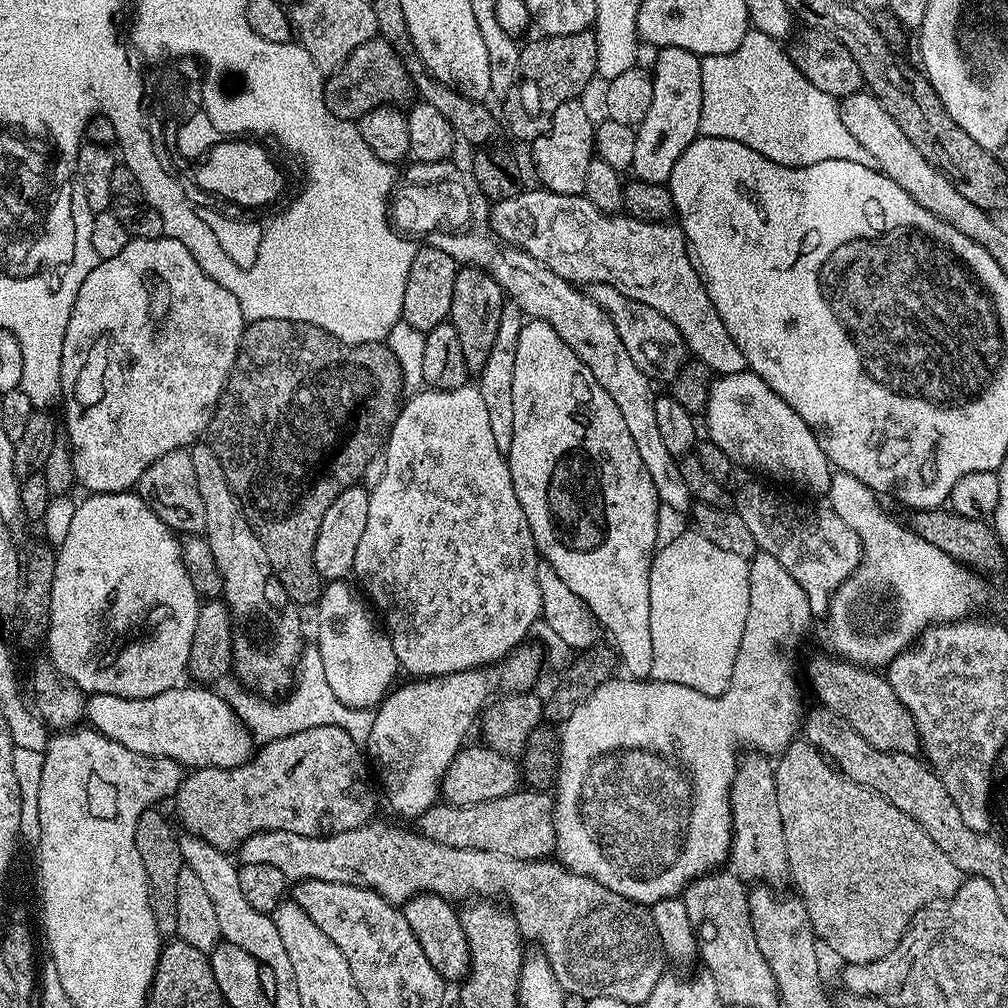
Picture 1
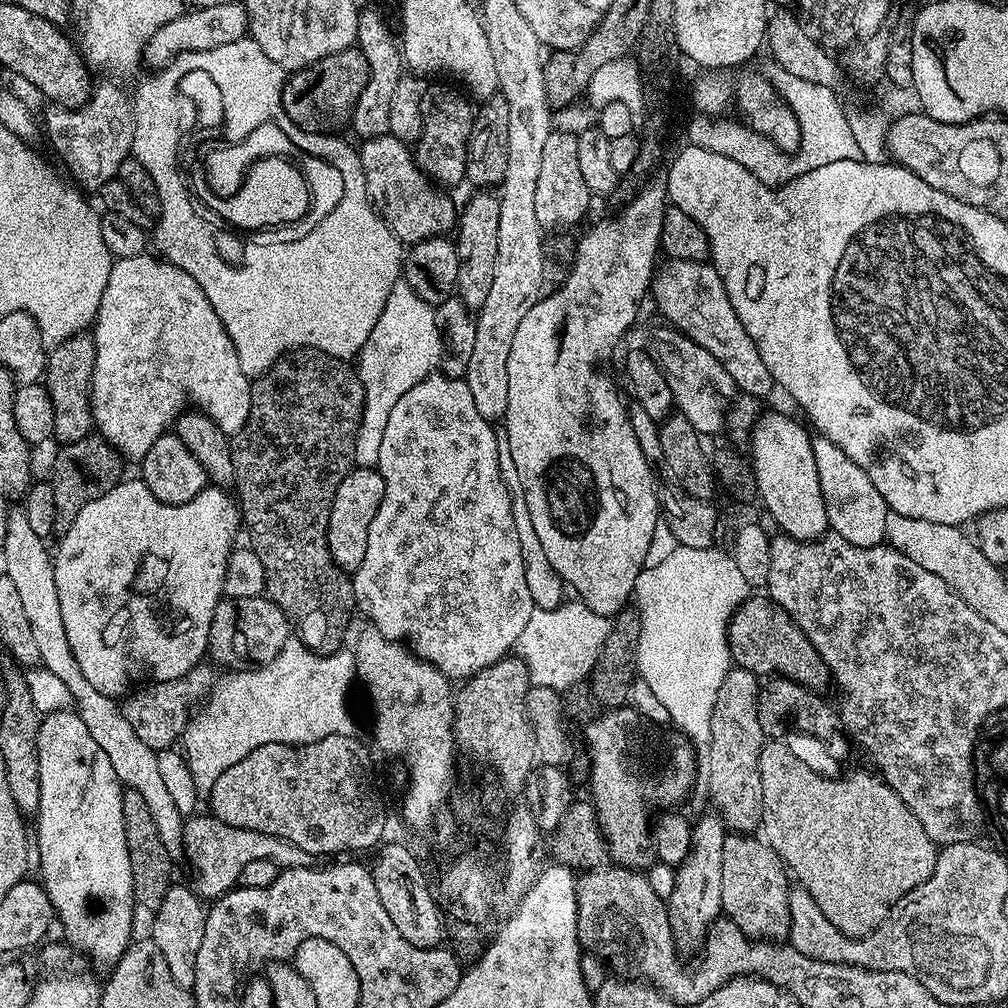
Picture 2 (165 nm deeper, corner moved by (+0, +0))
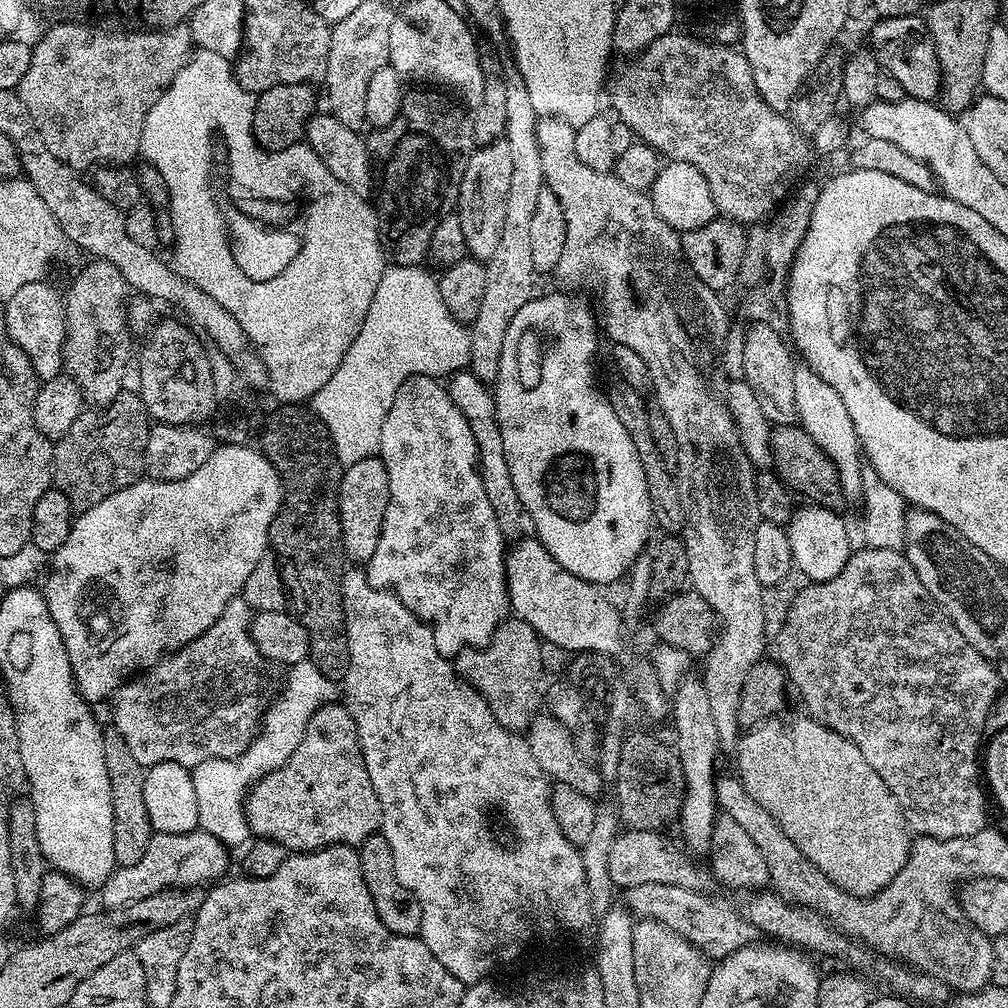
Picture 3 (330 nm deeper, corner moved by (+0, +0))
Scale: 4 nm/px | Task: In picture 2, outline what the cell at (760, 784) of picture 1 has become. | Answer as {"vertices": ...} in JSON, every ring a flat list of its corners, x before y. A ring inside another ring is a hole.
{"vertices":[[733,667,718,690,718,702,710,718,710,750,708,760,708,792,725,829,736,834,752,834,760,828,762,818,762,778,758,774,758,758,764,749,766,734,758,722,756,700,761,681,750,670]]}

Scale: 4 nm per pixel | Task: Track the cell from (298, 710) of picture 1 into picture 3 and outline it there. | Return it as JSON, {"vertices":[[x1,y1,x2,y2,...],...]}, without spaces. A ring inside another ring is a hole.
{"vertices":[[311,659,291,665,287,672,288,677,285,678,284,684,282,680,278,695,264,711,259,732,248,749,238,758,238,764,236,760,213,760,191,769,198,798,199,831,218,838,223,844,244,846,249,843,250,833,244,813,246,790,266,773,287,764,290,754,298,750,298,742,302,742,312,715,323,704,331,704,337,699,337,685,326,679,322,670,318,670,318,666,313,664]]}

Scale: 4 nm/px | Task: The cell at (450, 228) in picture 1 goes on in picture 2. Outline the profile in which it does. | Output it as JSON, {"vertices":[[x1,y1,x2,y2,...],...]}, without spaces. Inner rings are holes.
{"vertices":[[390,134,379,136,363,141,358,151,368,198,384,225,394,233,401,245,411,246,431,236,451,233,457,227,458,204,444,193,447,191,430,183,429,177,417,164,413,149,405,141]]}

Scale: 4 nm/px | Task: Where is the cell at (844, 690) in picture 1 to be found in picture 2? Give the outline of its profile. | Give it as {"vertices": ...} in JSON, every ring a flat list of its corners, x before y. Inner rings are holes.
{"vertices":[[752,594,743,600,728,623,728,649,733,665,750,670,757,678,780,677,804,688,824,690,830,684,826,662,814,650,806,634,767,594]]}

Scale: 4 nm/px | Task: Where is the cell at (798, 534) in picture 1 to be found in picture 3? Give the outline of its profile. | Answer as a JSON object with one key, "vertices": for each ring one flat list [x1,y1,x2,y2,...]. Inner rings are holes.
{"vertices":[[867,546,861,549,861,552,860,549,853,551,848,557,846,566,842,566,842,570,834,574,834,578,821,584,808,582,803,585,805,588,793,598,792,605,788,608,788,617,785,618,784,625,776,636,774,659,784,669,791,687,792,684,796,687,801,702,808,707,805,708,807,715,820,724,825,724,830,730,842,734,842,738,854,742,854,746,862,750,866,762,870,762,872,769,878,773,878,778,882,778,882,782,890,786,890,794,898,798,904,811,904,820,917,837,929,836,939,840,949,840,981,832,989,820,988,808,984,805,986,788,982,783,982,764,978,759,982,752,980,736,982,737,982,725,986,714,1002,691,1000,675,989,660,982,658,982,654,978,654,978,650,974,650,974,646,970,646,970,642,962,638,962,630,958,630,958,626,950,622,948,615,941,610,938,602,926,590,926,586,922,586,922,578,914,574,914,566,910,566,903,551]]}

